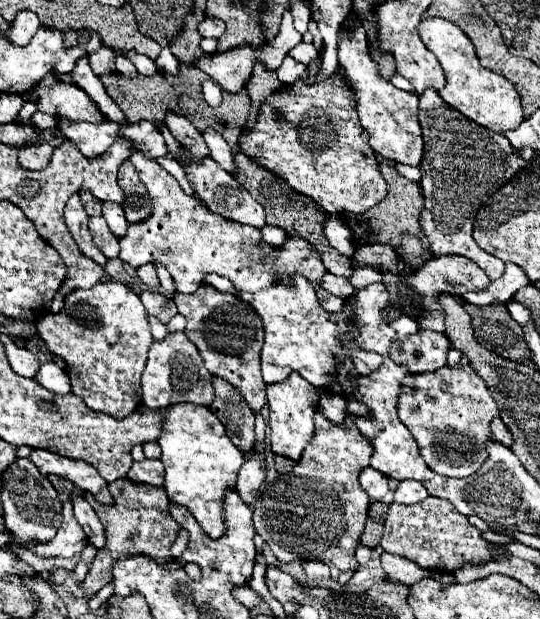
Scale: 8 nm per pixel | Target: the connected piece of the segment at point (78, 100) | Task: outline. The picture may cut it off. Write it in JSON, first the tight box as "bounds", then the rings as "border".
{"bounds":[37,81,105,121],"border":[[[57,81],[53,87],[41,87],[41,101],[37,103],[37,107],[43,113],[67,117],[71,121],[105,121],[97,105],[83,89],[63,81]]]}

